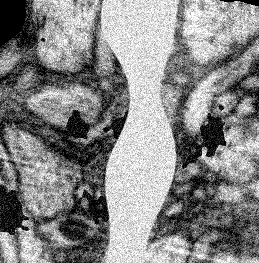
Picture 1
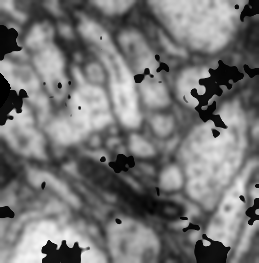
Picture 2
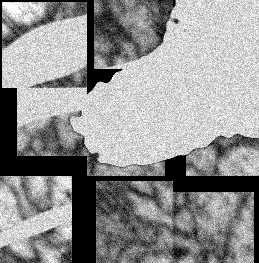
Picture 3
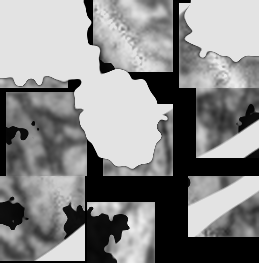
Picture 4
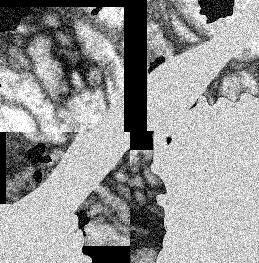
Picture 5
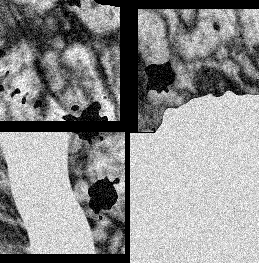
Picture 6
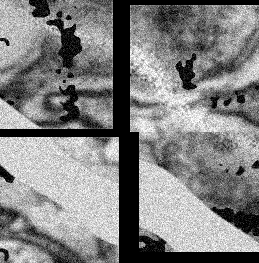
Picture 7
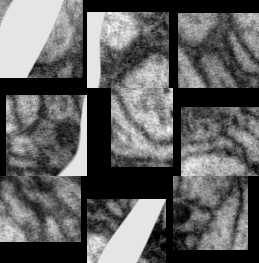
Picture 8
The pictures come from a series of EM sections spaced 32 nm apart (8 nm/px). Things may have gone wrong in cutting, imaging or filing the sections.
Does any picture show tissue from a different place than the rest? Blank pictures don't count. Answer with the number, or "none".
7

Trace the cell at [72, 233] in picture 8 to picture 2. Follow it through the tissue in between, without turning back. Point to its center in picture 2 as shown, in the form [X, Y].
[93, 69]

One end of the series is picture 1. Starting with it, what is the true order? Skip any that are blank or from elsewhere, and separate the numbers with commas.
1, 8, 5, 2, 6, 3, 4

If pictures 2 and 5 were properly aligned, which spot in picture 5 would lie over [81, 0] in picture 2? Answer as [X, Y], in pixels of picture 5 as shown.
[84, 12]

